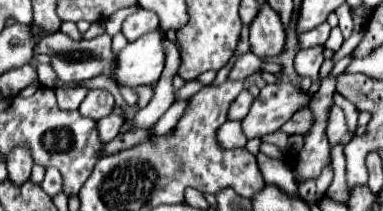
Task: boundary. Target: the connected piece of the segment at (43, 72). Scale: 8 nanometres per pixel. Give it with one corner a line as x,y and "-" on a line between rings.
38,64
37,74
42,86
49,89
55,88
55,79
57,78
57,75
49,64

